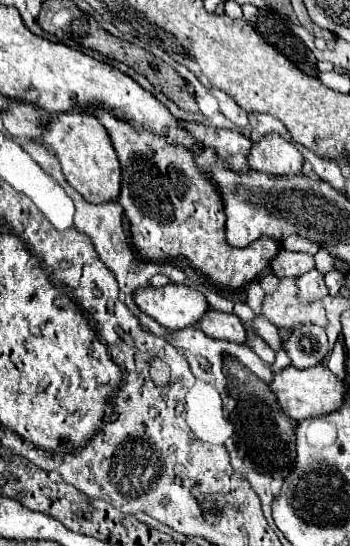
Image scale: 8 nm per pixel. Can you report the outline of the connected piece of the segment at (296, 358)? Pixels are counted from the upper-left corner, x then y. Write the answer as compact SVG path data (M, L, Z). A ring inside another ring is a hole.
M301 325L293 329L287 341L287 355L291 357L291 365L297 369L307 369L319 365L329 351L325 329L319 325Z

